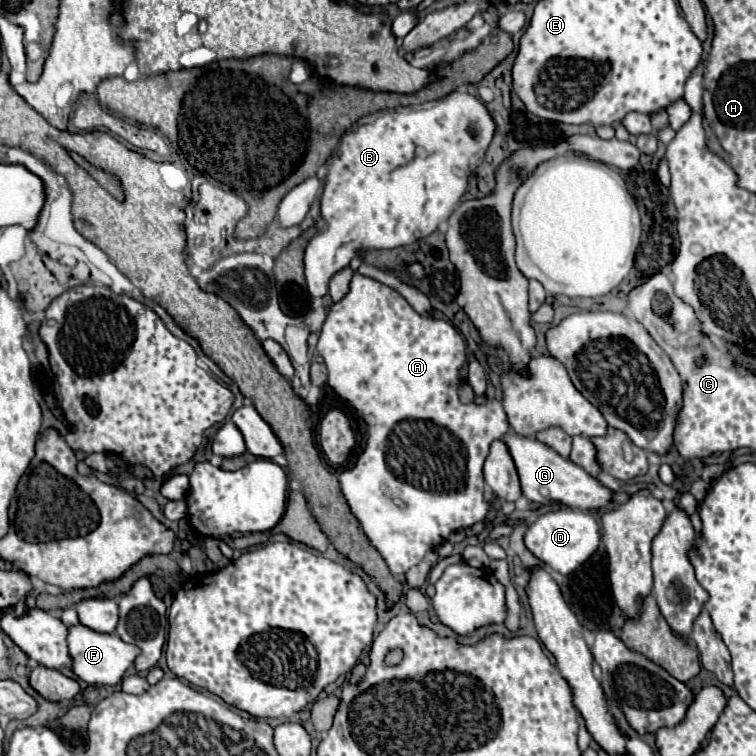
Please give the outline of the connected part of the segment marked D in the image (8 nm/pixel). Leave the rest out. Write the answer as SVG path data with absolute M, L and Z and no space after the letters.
M564 507L560 511L546 513L538 517L526 531L524 535L526 547L550 569L568 575L574 569L578 569L600 545L600 533L598 533L598 521L586 513L586 511L576 511L570 507Z

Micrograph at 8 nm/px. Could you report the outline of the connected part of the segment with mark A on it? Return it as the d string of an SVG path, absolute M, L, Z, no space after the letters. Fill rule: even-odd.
M354 273L352 277L352 283L350 283L350 293L334 303L328 311L328 317L324 321L324 327L322 327L322 333L320 333L320 339L318 339L318 353L324 357L324 365L328 369L328 385L336 391L336 395L344 401L348 401L356 413L364 419L366 427L368 427L368 437L366 437L366 443L364 443L364 453L360 453L352 465L352 469L344 469L340 473L340 487L342 487L342 493L352 509L352 513L358 517L364 533L368 535L370 543L382 553L384 561L388 563L390 571L394 575L398 573L406 573L410 567L414 567L416 563L422 561L422 557L426 555L428 549L434 549L438 545L442 545L450 533L458 531L458 529L468 529L472 527L474 523L478 521L484 521L486 515L490 513L492 509L492 503L488 503L484 499L484 477L482 477L482 465L484 465L484 459L488 455L488 447L492 441L496 439L502 439L504 433L510 429L508 425L508 415L502 407L500 401L486 401L482 405L476 405L476 403L462 403L460 397L458 397L458 385L460 385L460 367L464 365L466 361L466 345L464 345L464 337L460 335L460 331L444 321L444 319L434 319L434 317L424 317L420 313L416 313L402 295L398 295L394 289L370 279L370 277L364 277L360 273Z

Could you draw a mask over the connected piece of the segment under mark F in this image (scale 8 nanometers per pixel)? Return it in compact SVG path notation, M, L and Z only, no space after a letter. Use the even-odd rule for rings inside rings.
M82 623L68 627L68 653L72 659L72 673L86 681L88 685L116 685L122 681L128 667L138 657L140 649L136 645L124 643L116 633L98 633Z

